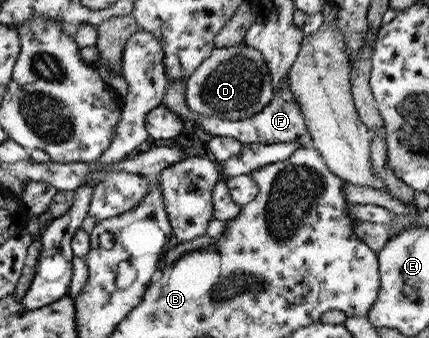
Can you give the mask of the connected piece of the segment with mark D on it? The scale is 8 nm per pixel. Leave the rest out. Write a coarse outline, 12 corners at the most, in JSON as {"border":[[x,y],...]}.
{"border":[[213,47],[185,80],[194,114],[237,121],[273,97],[255,47]]}

